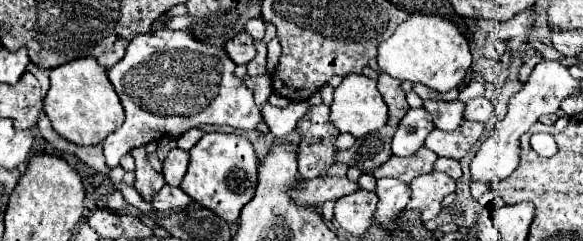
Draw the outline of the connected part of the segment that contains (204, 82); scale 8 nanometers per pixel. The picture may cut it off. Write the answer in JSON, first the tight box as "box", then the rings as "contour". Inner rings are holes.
{"box":[102,30,262,168],"contour":[[[158,30],[158,32],[148,32],[142,36],[136,36],[130,42],[130,46],[126,48],[126,56],[118,64],[114,64],[114,68],[108,70],[108,78],[124,106],[126,120],[116,132],[112,132],[102,142],[106,166],[116,168],[120,164],[120,158],[124,154],[132,152],[134,148],[146,146],[168,134],[178,138],[186,130],[192,130],[192,128],[204,126],[204,124],[232,126],[238,130],[254,130],[258,126],[258,122],[262,122],[262,114],[254,102],[252,92],[242,84],[240,78],[236,78],[232,74],[234,68],[236,68],[236,64],[226,56],[226,50],[196,42],[188,30],[180,30],[180,32]]]}

